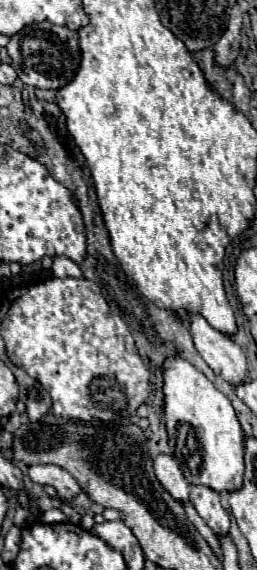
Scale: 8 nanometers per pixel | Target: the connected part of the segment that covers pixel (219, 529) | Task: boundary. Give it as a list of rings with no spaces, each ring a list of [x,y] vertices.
[[[193,486],[189,500],[217,538],[223,538],[229,534],[231,522],[229,522],[229,516],[225,514],[225,510],[221,506],[217,492],[209,492],[209,488]]]

